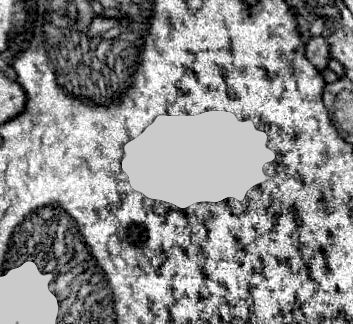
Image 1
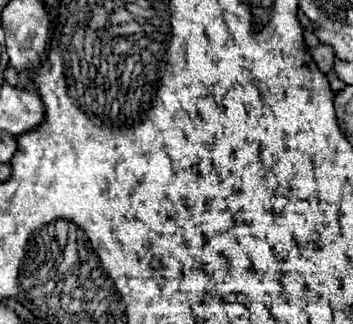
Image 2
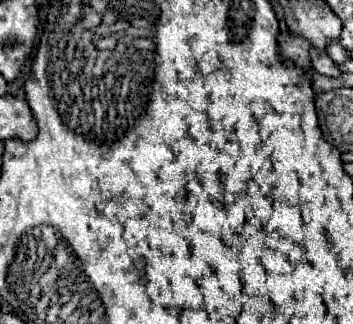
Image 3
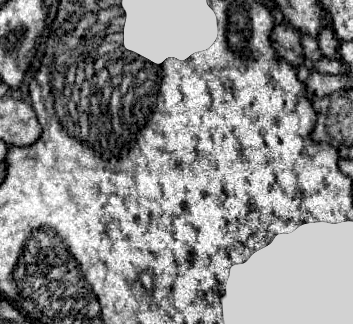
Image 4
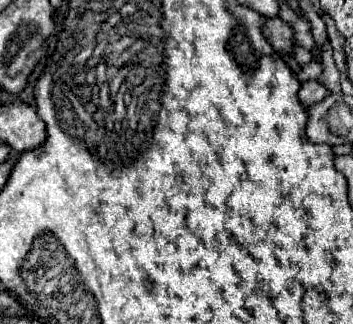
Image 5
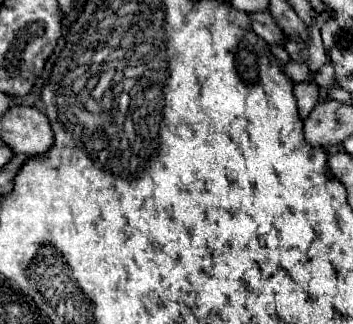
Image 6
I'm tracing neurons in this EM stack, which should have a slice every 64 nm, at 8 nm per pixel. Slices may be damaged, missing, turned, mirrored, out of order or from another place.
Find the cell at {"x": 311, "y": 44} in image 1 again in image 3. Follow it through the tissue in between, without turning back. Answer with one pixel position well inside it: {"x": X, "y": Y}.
{"x": 296, "y": 49}

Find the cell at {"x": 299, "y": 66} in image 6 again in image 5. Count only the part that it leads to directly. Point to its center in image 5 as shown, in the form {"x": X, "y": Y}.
{"x": 310, "y": 72}

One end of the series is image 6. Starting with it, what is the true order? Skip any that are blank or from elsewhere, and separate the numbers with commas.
6, 5, 4, 3, 2, 1

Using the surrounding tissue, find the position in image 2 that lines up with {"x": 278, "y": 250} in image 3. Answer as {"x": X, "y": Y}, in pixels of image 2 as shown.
{"x": 294, "y": 249}

